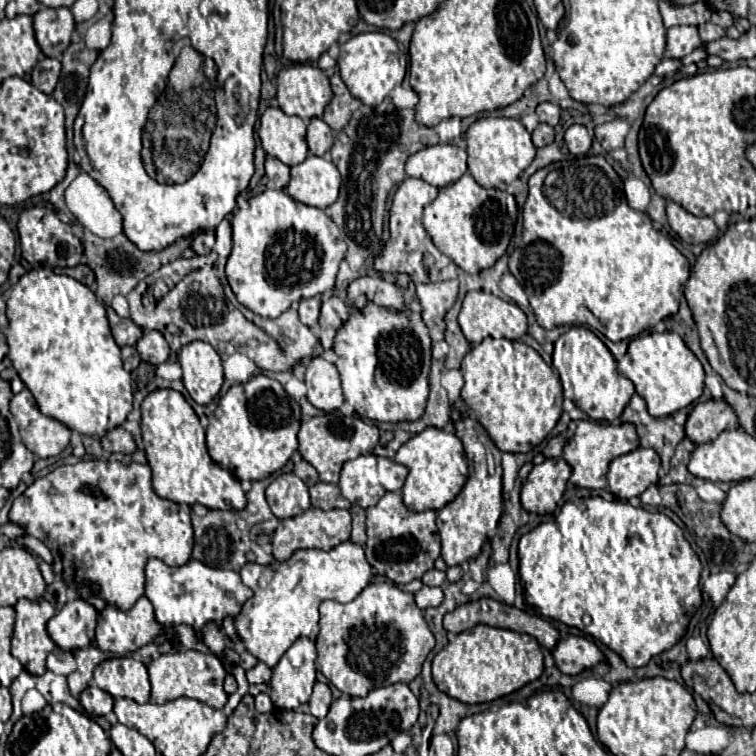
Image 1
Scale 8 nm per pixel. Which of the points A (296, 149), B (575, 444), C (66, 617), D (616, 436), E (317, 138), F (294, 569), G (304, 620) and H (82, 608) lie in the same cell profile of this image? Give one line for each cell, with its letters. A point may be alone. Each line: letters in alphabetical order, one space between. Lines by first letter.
A
B D
C H
E
F G

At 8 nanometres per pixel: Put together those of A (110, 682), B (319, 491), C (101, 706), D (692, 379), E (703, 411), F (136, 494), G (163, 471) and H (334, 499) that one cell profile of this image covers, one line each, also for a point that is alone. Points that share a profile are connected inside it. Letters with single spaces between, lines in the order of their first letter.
A
B H
C
D
E
F
G

